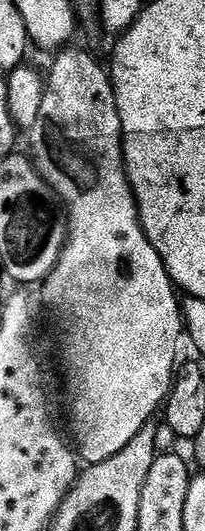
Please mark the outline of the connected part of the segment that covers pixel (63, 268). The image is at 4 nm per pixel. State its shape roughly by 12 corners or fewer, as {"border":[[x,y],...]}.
{"border":[[55,54],[31,156],[68,217],[42,282],[85,466],[172,392],[182,301],[116,87]]}

